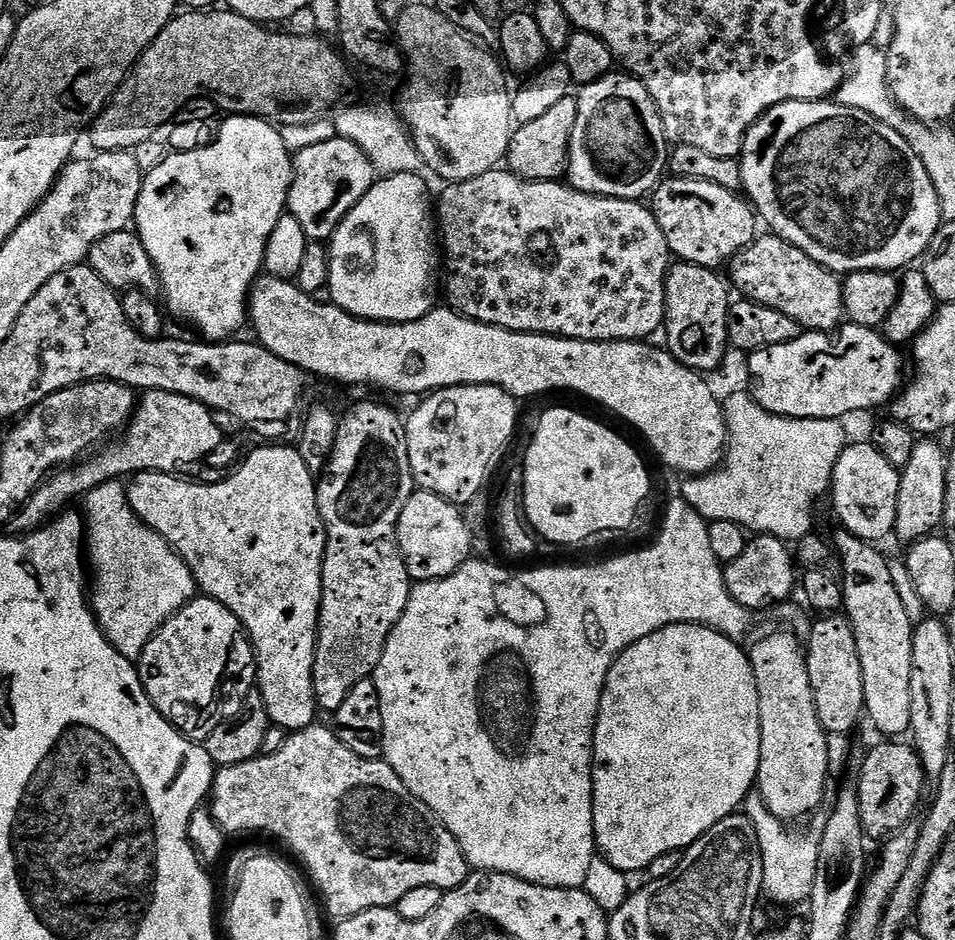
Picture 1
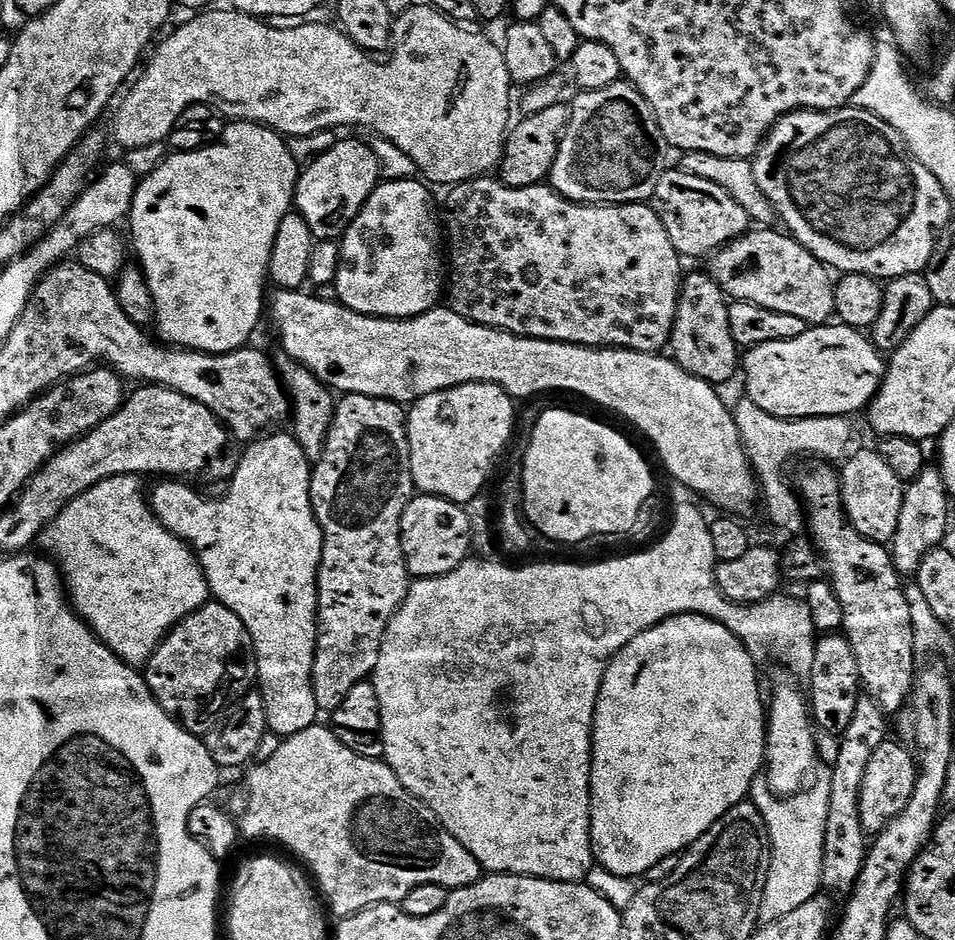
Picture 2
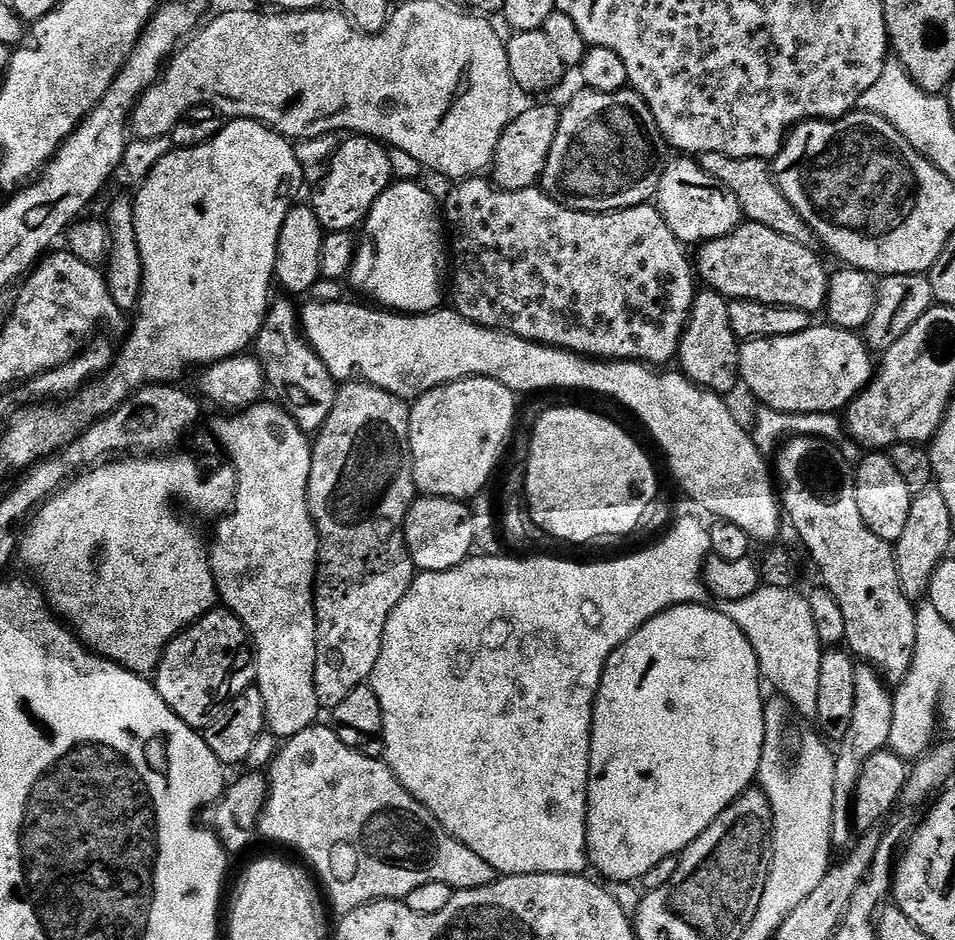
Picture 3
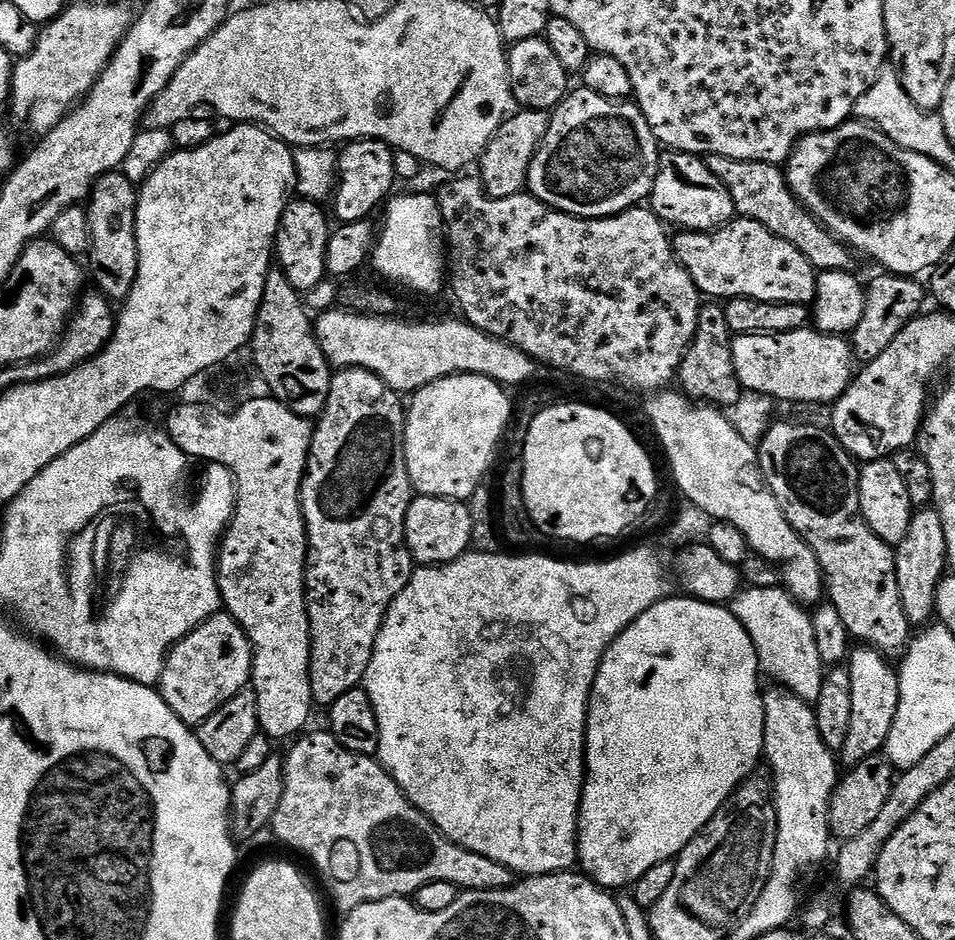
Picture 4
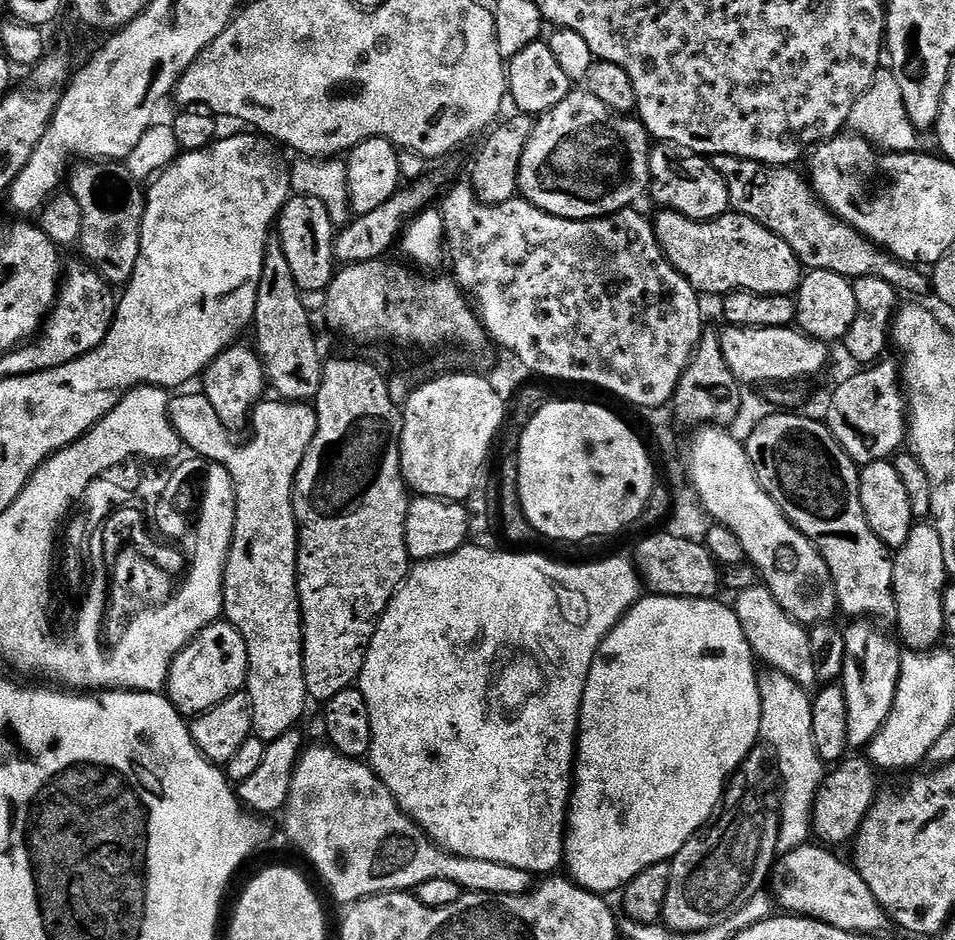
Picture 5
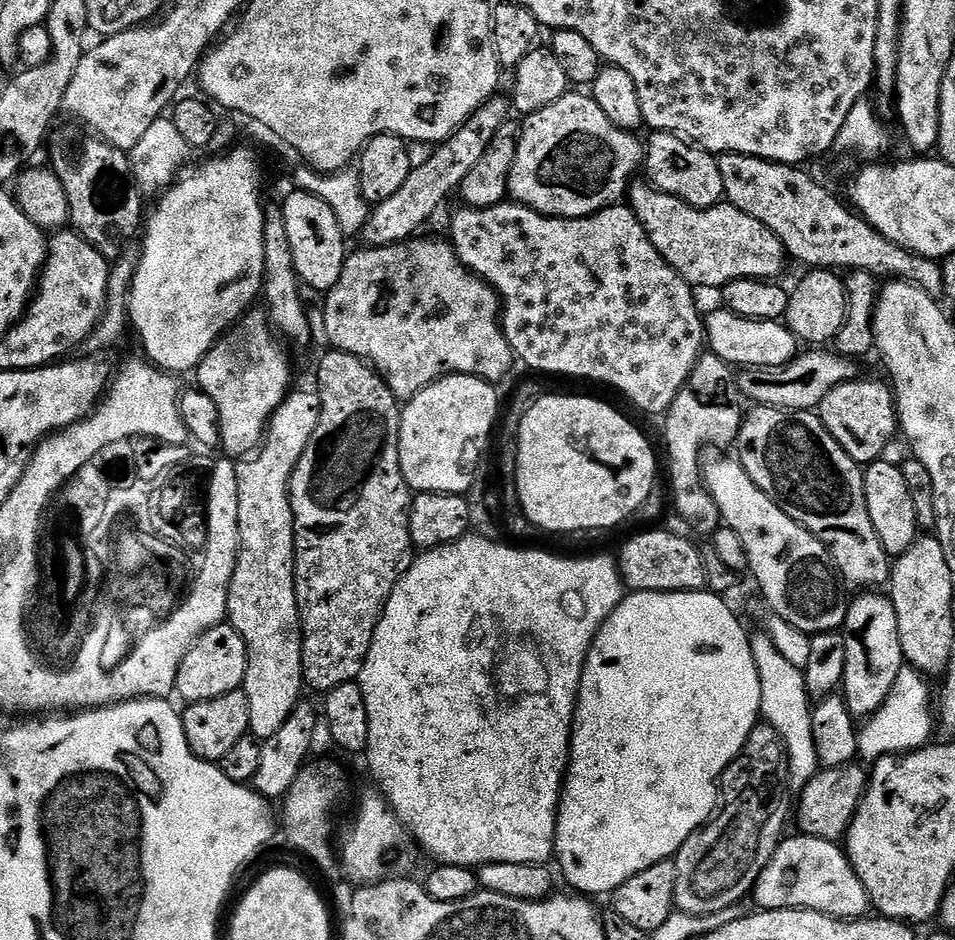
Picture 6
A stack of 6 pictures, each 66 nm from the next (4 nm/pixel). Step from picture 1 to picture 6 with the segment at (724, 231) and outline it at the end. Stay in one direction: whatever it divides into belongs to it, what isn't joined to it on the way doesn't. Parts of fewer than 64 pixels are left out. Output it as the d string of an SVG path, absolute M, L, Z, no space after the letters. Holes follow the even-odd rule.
M653 131L652 137L646 140L646 172L648 168L647 179L652 187L665 192L666 194L686 202L694 208L712 208L715 204L724 200L724 187L722 186L722 170L720 161L711 152L704 152L688 141L678 138L669 132Z

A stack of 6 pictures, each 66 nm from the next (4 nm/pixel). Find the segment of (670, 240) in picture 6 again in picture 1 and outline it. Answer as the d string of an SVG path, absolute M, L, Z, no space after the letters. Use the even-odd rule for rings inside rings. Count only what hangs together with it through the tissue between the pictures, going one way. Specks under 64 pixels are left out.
M761 235L754 240L752 247L747 249L731 265L733 268L730 280L735 291L737 288L740 291L739 295L745 300L752 300L755 304L762 306L770 306L774 310L786 314L786 318L794 318L794 322L798 322L801 329L810 332L835 333L846 320L844 315L844 285L841 277L835 272L828 271L818 262L814 262L814 258L810 258L793 244L781 240L779 236L767 235Z

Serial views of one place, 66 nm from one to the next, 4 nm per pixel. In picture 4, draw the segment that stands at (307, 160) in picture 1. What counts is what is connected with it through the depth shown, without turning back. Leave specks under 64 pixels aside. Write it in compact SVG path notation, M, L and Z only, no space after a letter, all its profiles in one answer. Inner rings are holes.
M354 140L345 148L348 149L338 156L338 179L330 201L331 215L335 219L337 216L340 224L369 219L371 212L376 207L379 209L393 195L392 184L397 183L396 157L393 149L381 140Z

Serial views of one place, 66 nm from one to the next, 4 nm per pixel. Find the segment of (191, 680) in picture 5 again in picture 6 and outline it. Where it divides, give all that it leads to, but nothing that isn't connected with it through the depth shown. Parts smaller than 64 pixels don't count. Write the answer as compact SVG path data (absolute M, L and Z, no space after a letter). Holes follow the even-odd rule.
M225 622L210 631L204 632L202 638L196 640L195 646L182 658L182 666L178 670L175 695L184 699L185 705L206 702L214 698L222 698L222 694L237 691L243 685L246 674L246 642Z

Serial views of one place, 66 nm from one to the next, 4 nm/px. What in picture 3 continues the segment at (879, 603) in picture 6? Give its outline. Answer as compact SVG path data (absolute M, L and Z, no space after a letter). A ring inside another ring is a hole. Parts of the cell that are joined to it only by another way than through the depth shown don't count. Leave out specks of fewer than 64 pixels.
M871 666L857 667L854 674L854 719L850 722L850 730L846 730L846 738L842 738L835 749L834 822L830 826L833 849L844 850L853 843L852 797L856 794L856 783L870 754L885 751L889 747L894 708L893 693L884 677Z

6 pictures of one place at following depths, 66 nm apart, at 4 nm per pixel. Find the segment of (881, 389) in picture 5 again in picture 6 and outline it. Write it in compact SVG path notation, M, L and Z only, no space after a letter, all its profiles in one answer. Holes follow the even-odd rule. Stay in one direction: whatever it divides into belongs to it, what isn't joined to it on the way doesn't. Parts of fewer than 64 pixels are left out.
M857 378L842 386L834 386L834 390L830 390L826 398L822 398L818 409L820 420L826 426L828 433L839 442L842 450L846 450L846 454L850 454L850 458L854 458L854 462L861 466L867 466L881 459L887 453L884 451L887 450L892 435L897 435L898 432L896 398L893 389L887 383L884 384L879 384L876 380Z

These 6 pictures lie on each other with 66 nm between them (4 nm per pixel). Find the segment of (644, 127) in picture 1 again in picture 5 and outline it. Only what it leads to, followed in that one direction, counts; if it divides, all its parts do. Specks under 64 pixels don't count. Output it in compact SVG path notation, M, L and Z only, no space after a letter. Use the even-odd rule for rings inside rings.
M587 90L568 93L554 110L539 113L532 125L530 142L522 150L522 162L518 166L518 192L538 210L558 218L571 220L596 220L599 216L612 216L623 208L633 207L640 195L649 191L650 154L654 147L648 131L639 119L628 114L610 111L603 102Z

